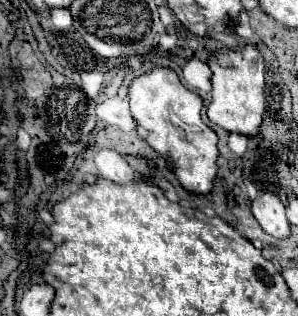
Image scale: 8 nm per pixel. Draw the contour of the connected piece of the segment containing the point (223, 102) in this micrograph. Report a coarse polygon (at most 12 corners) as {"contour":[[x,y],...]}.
{"contour":[[257,45],[209,53],[207,117],[255,135],[265,113]]}

